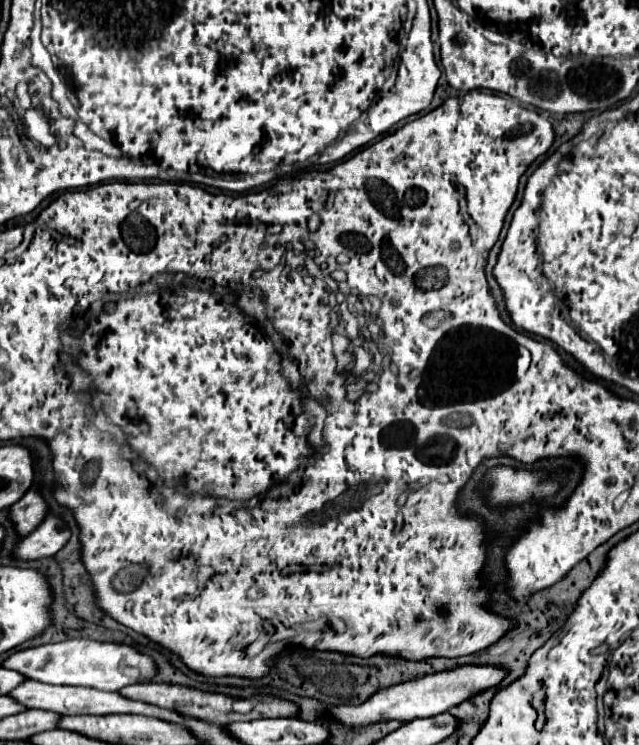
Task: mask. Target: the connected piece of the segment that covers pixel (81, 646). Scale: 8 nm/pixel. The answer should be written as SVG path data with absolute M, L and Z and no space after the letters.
M69 639L53 645L39 645L11 653L1 667L13 669L27 679L49 683L49 685L75 685L91 687L99 691L119 691L133 683L147 683L157 675L157 667L151 657L141 655L129 645L99 643L91 639Z

